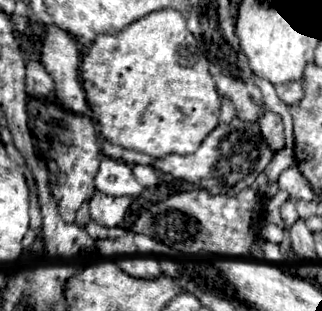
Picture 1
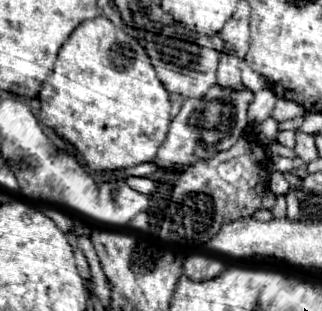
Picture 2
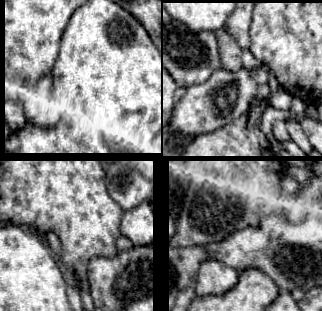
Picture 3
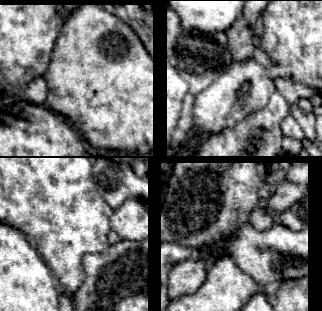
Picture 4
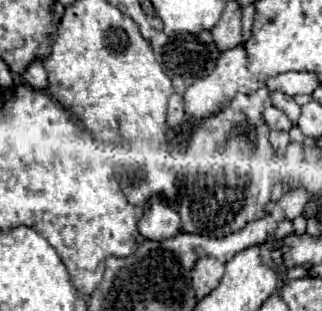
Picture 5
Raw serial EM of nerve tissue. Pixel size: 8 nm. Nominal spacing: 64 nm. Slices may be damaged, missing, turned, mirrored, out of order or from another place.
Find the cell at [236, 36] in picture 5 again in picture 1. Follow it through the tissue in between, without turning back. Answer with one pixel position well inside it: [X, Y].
[271, 128]

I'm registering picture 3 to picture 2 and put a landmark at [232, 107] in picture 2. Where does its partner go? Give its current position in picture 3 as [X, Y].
[232, 92]

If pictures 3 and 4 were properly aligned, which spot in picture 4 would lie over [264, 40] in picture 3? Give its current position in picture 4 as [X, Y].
[276, 40]

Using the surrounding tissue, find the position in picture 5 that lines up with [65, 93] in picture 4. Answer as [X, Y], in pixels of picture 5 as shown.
[68, 87]

